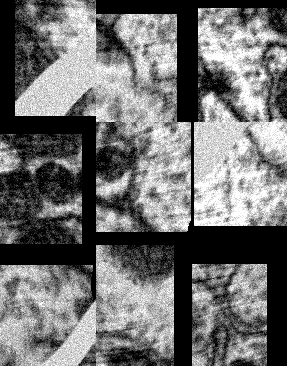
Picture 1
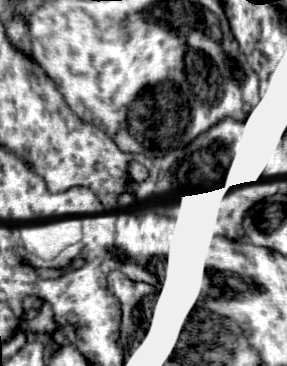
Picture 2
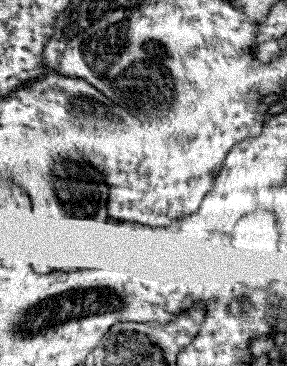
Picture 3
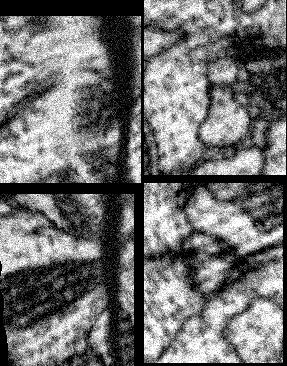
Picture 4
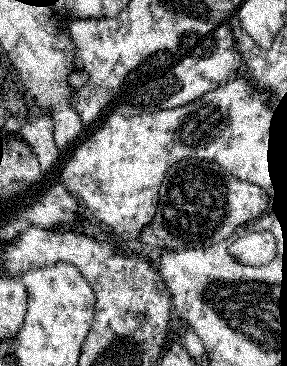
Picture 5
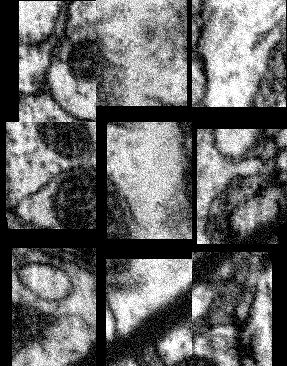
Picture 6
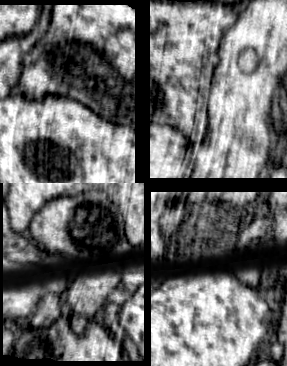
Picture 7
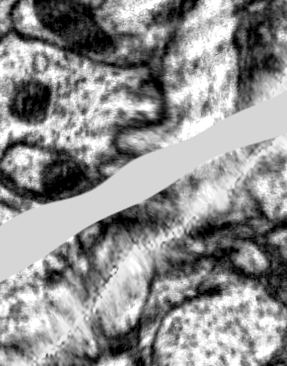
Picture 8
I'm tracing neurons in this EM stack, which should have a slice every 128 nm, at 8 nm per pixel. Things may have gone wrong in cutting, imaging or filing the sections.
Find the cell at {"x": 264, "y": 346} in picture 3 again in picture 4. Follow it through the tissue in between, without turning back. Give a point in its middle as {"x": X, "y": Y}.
{"x": 223, "y": 73}

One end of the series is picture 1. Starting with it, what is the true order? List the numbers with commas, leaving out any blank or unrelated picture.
1, 2, 3, 4, 5, 6, 7, 8

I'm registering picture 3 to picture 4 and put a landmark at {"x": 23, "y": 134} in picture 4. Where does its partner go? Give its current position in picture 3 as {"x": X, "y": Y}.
{"x": 15, "y": 103}

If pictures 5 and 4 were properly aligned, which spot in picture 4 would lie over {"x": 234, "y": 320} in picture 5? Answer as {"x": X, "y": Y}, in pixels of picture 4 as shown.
{"x": 50, "y": 307}

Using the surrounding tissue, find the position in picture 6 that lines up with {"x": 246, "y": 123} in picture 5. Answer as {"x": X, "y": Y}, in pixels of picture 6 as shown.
{"x": 33, "y": 135}

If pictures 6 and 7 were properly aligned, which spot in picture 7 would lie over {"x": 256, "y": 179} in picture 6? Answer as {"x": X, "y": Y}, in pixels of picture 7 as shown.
{"x": 260, "y": 214}

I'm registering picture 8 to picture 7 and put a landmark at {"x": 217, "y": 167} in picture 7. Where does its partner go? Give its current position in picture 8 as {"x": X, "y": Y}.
{"x": 204, "y": 117}

